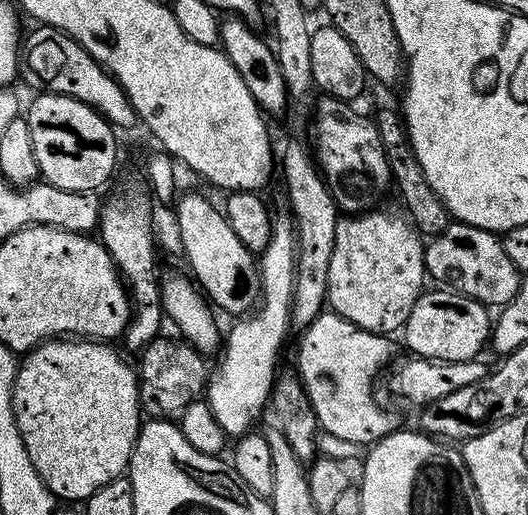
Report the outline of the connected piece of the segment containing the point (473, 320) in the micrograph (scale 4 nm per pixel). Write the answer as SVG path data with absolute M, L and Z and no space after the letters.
M450 289L424 290L419 300L413 305L413 313L409 313L406 327L402 328L401 336L407 342L412 356L420 359L439 359L445 361L469 361L476 358L479 350L489 343L493 330L493 319L484 304L470 299L468 295Z

